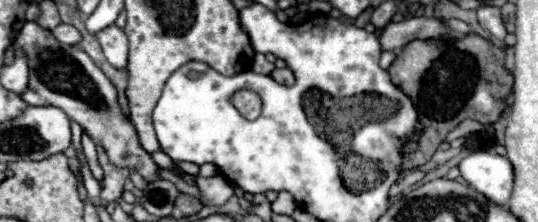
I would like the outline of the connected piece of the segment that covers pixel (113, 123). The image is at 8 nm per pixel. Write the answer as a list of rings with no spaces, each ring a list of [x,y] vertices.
[[[26,22],[16,36],[16,52],[22,52],[30,62],[30,86],[22,94],[22,100],[26,100],[30,106],[62,108],[96,144],[102,144],[108,160],[114,166],[132,168],[146,182],[158,180],[160,168],[138,144],[138,132],[134,132],[134,124],[130,124],[130,118],[124,116],[118,104],[116,86],[84,50],[78,46],[64,46],[62,50],[62,44],[52,36],[50,30],[38,26],[36,22]]]

